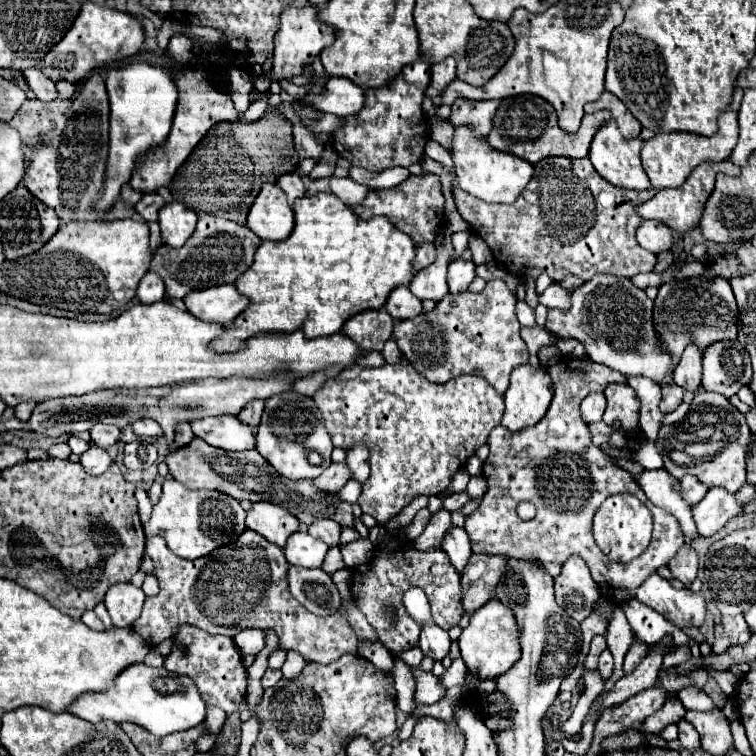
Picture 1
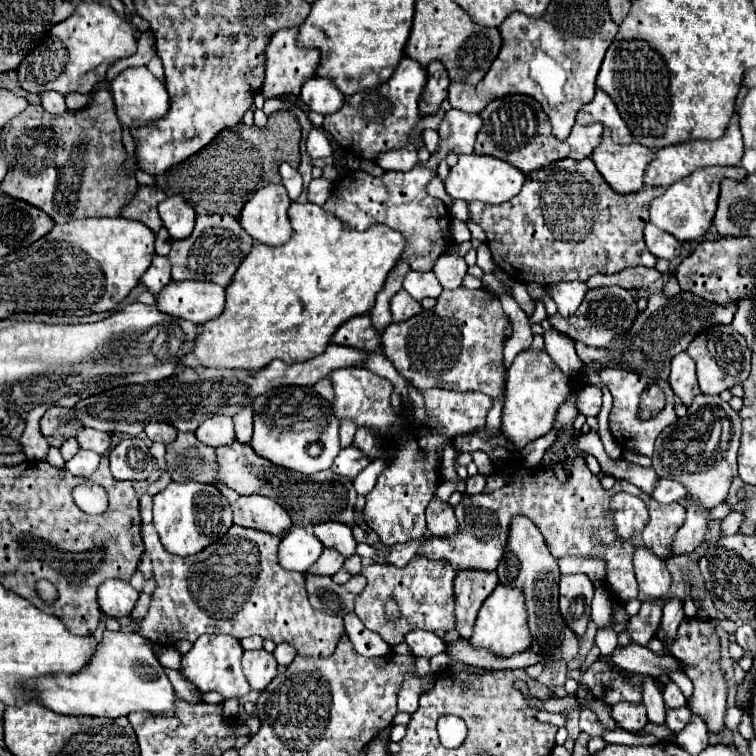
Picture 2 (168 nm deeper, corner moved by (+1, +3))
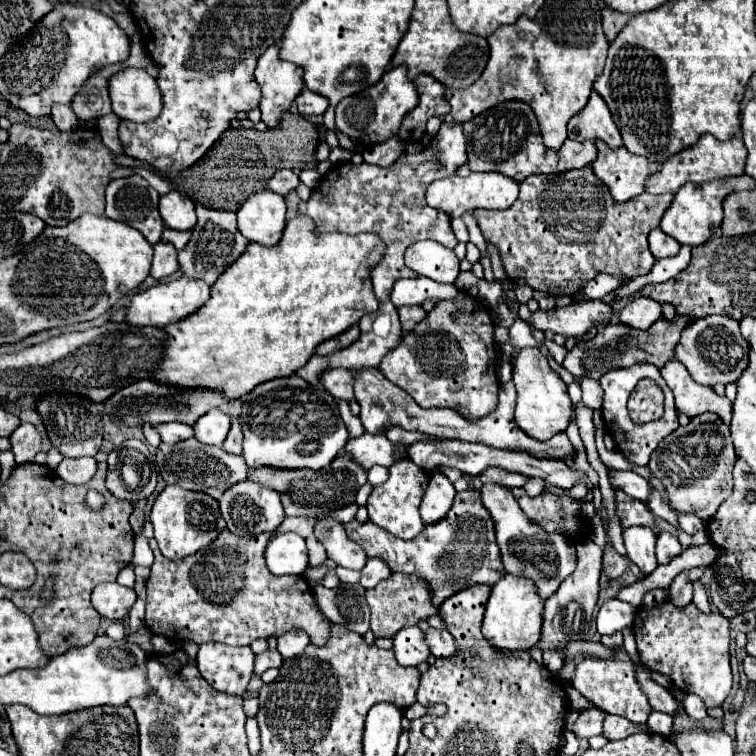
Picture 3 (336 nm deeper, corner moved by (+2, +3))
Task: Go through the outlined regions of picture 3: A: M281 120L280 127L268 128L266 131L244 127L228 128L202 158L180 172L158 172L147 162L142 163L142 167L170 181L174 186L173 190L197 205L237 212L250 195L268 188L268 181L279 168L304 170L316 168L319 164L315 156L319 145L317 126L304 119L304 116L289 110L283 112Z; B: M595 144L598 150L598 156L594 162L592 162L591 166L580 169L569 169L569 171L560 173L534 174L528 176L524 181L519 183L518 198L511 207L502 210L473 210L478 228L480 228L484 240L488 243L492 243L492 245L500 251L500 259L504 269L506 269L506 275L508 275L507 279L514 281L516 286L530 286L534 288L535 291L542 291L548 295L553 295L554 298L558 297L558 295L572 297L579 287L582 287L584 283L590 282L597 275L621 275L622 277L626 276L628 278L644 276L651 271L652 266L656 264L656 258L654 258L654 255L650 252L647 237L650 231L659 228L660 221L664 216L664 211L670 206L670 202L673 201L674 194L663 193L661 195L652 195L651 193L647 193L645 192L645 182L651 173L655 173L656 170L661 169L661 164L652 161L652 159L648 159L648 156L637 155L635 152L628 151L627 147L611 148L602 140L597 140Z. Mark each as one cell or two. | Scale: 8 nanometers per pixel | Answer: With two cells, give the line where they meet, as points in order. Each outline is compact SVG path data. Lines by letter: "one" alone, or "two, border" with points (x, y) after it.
A: one
B: two, border (591, 166), (616, 201), (628, 200), (645, 192)

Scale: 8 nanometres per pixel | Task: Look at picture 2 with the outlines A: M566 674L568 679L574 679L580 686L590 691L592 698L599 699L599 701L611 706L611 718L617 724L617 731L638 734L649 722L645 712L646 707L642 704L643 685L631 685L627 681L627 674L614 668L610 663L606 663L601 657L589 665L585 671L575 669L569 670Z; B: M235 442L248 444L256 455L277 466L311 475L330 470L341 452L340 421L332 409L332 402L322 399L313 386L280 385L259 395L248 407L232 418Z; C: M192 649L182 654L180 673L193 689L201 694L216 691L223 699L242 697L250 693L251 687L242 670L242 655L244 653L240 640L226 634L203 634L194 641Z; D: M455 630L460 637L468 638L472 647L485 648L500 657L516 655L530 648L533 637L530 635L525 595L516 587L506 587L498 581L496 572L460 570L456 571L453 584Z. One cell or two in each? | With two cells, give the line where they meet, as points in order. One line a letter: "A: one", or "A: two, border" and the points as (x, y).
A: two, border (641, 704), (619, 701), (611, 706)
B: two, border (250, 406), (252, 409), (252, 430), (248, 443)
C: one
D: two, border (499, 582), (478, 608), (473, 632), (468, 638)

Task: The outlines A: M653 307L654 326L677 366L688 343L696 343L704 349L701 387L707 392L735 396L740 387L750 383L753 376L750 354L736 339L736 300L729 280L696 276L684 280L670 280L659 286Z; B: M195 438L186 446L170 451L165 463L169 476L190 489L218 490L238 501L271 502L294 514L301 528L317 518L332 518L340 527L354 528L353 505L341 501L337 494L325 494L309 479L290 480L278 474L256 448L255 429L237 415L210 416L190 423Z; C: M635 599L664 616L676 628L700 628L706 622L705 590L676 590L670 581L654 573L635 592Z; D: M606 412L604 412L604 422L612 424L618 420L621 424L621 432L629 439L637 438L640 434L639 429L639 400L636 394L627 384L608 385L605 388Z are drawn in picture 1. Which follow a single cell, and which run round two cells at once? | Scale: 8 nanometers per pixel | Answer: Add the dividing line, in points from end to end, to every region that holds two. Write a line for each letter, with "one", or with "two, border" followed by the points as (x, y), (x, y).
A: two, border (736, 340), (721, 339), (714, 341), (704, 349)
B: two, border (195, 437), (201, 437), (211, 445), (226, 450), (241, 451), (255, 449)
C: one
D: one

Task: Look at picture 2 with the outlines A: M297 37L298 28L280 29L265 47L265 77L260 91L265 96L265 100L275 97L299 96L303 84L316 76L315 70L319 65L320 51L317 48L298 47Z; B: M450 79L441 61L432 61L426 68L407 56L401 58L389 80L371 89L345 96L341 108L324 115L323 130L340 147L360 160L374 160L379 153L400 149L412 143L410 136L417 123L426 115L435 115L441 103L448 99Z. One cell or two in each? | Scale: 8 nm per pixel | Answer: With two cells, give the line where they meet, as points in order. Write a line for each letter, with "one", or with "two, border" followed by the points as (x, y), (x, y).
A: one
B: two, border (426, 68), (426, 82), (417, 101), (418, 112), (422, 116)

